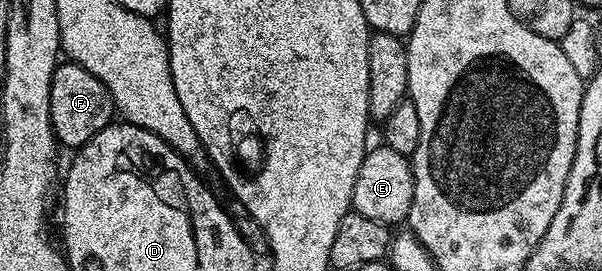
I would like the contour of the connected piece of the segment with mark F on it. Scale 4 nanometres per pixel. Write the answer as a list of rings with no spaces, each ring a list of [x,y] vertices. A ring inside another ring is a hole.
[[[64,61],[57,66],[50,85],[50,117],[52,132],[57,140],[71,149],[79,149],[90,142],[101,129],[114,119],[114,104],[106,85],[82,65]]]

